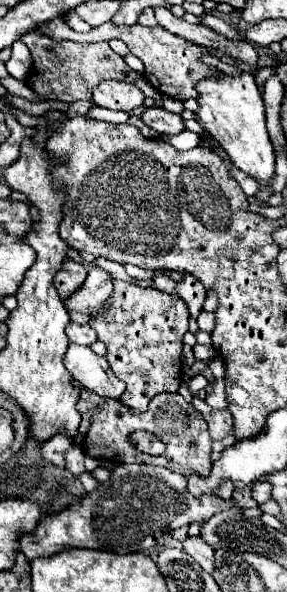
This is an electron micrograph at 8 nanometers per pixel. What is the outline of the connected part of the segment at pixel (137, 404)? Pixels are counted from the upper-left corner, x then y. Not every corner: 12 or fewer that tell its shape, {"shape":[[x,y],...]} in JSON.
{"shape":[[114,280],[90,326],[144,412],[178,390],[188,306]]}

